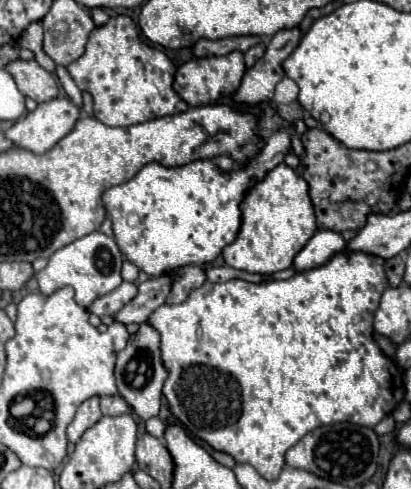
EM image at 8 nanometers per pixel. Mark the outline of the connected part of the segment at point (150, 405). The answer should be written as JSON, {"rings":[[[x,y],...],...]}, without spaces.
{"rings":[[[142,322],[140,330],[130,336],[126,348],[118,352],[114,376],[116,376],[118,392],[130,404],[134,414],[138,414],[142,420],[158,416],[158,410],[162,404],[162,384],[168,376],[168,370],[160,358],[160,334],[148,322]]]}

